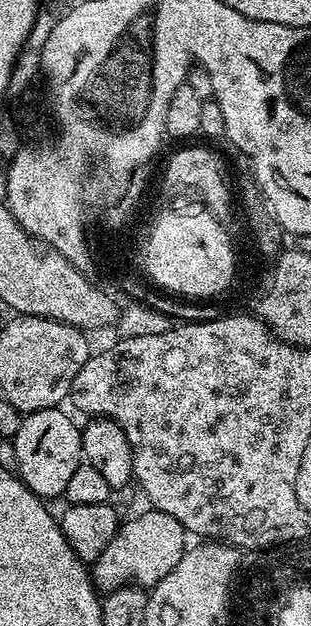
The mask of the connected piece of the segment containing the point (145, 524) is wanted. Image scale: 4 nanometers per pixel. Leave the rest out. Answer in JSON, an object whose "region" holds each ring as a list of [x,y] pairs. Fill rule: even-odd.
{"region":[[[145,509],[142,515],[129,519],[117,528],[117,536],[107,541],[107,547],[103,553],[91,564],[91,578],[102,592],[108,593],[119,589],[136,585],[146,589],[152,589],[185,555],[187,550],[187,532],[175,517],[162,511]]]}

